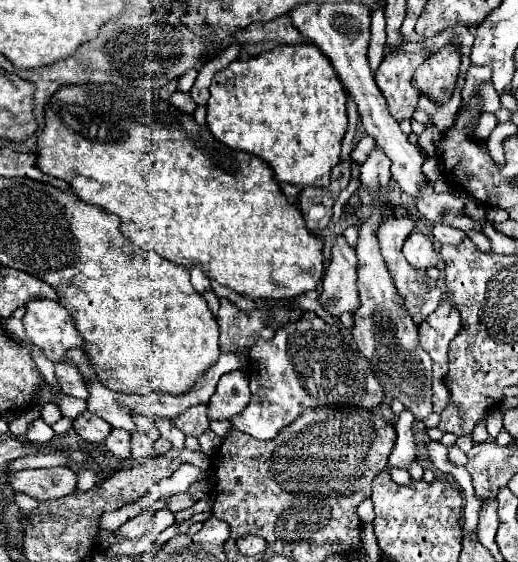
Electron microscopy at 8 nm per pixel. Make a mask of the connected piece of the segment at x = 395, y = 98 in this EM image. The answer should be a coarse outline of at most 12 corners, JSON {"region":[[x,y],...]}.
{"region":[[387,52],[375,82],[395,120],[411,120],[411,86],[427,52]]}

